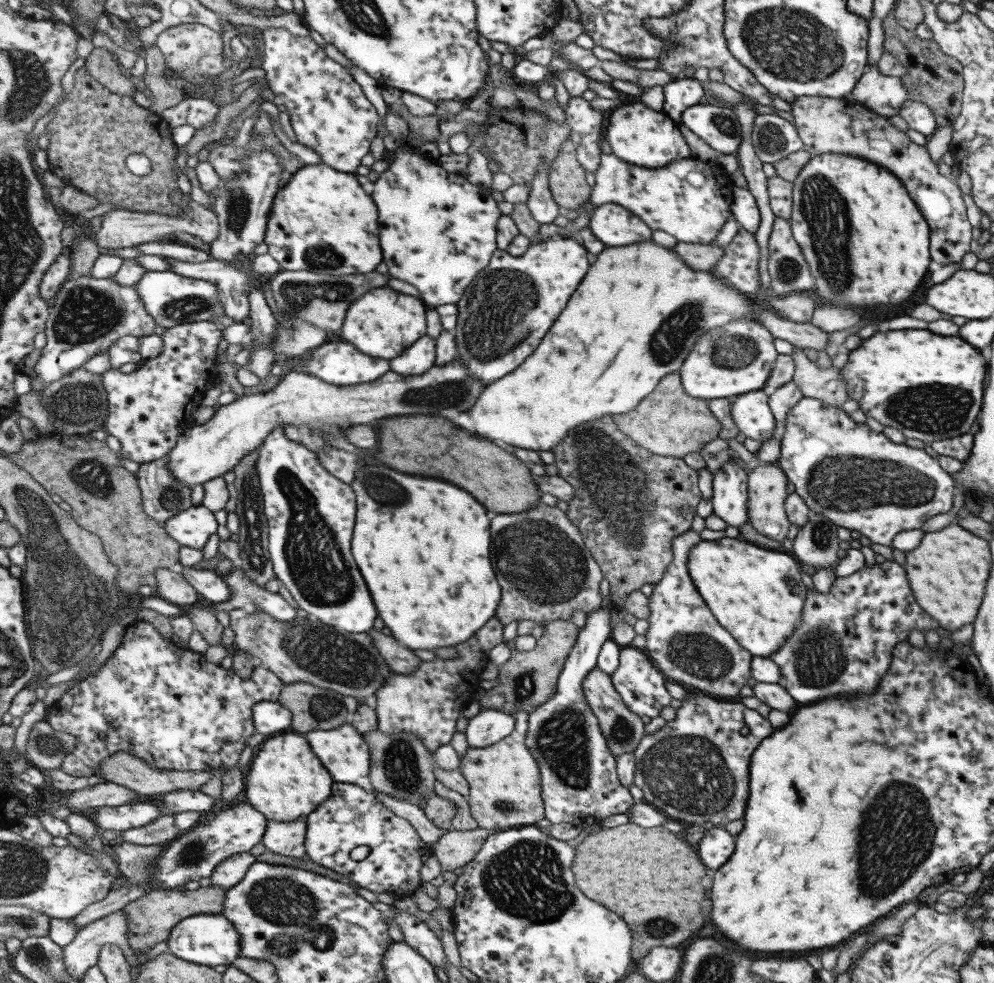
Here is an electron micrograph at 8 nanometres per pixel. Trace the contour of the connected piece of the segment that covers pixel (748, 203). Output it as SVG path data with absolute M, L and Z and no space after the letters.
M732 187L730 193L730 214L740 227L754 233L759 226L759 209L755 197L747 189Z

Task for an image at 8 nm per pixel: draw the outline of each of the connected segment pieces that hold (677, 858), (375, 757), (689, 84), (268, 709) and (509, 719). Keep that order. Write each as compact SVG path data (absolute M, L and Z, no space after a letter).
M628 821L621 826L603 827L603 830L595 834L588 834L587 838L583 838L583 842L575 848L571 870L577 888L589 900L613 910L617 916L623 914L621 920L629 926L633 938L630 955L634 962L642 959L653 946L681 944L683 940L689 938L689 932L693 934L701 926L703 916L699 912L701 912L701 900L705 898L701 876L705 868L699 862L697 854L689 846L685 846L685 842L677 840L661 825L655 828L639 828Z
M375 728L365 732L362 737L367 743L370 754L368 780L373 790L414 805L424 804L423 800L432 794L436 778L433 772L432 754L417 734L405 731L382 733Z
M692 77L673 78L663 87L661 111L674 123L679 124L680 114L694 104L701 102L705 92L701 84Z
M263 700L251 708L254 732L265 736L291 731L290 713L277 701Z
M481 709L467 721L464 730L466 743L473 748L489 746L512 735L514 726L513 715L505 714L499 709Z

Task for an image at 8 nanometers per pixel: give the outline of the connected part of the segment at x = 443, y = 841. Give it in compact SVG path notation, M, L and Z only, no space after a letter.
M479 827L445 831L431 846L432 856L438 860L441 871L452 871L467 864L475 856L489 833Z

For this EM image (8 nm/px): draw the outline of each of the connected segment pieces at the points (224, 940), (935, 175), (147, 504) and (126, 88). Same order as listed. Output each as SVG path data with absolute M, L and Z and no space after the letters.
M201 913L183 918L173 926L166 943L169 954L173 954L181 960L186 960L185 962L205 967L229 965L239 957L237 931L233 928L233 924L229 924L229 920L225 920L219 913Z
M800 96L790 103L790 112L793 116L793 124L798 137L802 140L802 149L812 155L823 153L839 153L849 156L864 158L873 164L889 169L901 181L905 190L909 193L911 200L917 205L923 220L929 227L928 250L930 260L940 265L959 263L965 252L969 251L969 240L971 240L971 226L967 222L965 205L961 199L961 192L957 188L945 169L937 166L929 159L924 145L917 145L907 138L905 133L893 127L887 117L869 110L866 106L855 102L849 97L838 99L822 99L816 96Z
M165 454L159 460L143 462L139 464L139 470L133 475L137 480L137 487L139 487L140 504L143 512L160 524L192 506L190 488L185 488L185 484L177 482L177 479L169 474L167 461L169 461L169 456Z
M94 47L91 54L84 59L84 67L98 84L111 93L130 97L133 95L133 84L116 61L115 55L107 49Z

